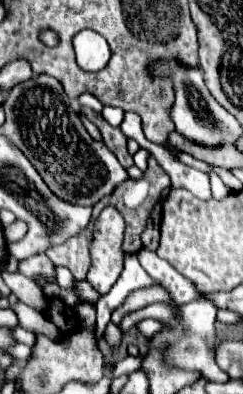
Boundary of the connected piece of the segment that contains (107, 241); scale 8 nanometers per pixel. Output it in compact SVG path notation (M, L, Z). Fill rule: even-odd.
M106 207L94 225L94 237L90 243L90 257L92 267L88 271L86 281L104 295L116 283L122 273L124 251L122 251L122 237L124 237L124 219L118 209Z

